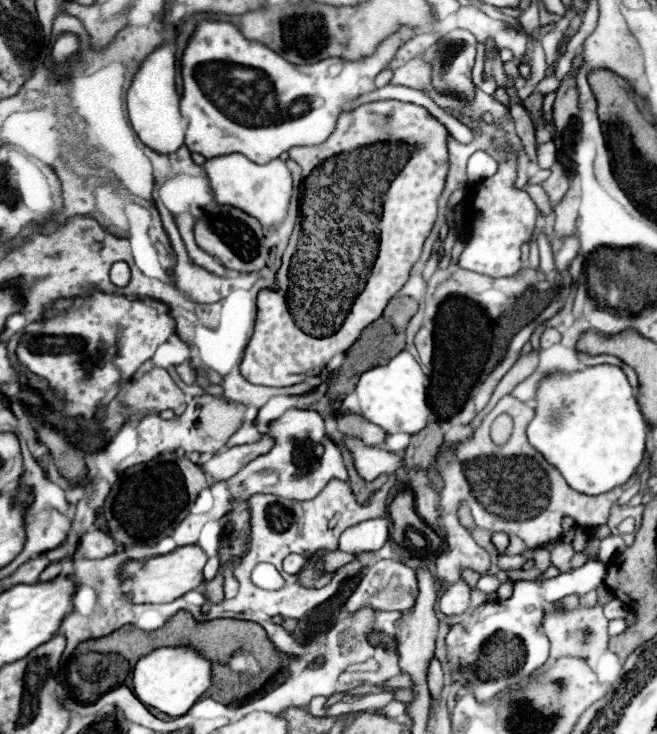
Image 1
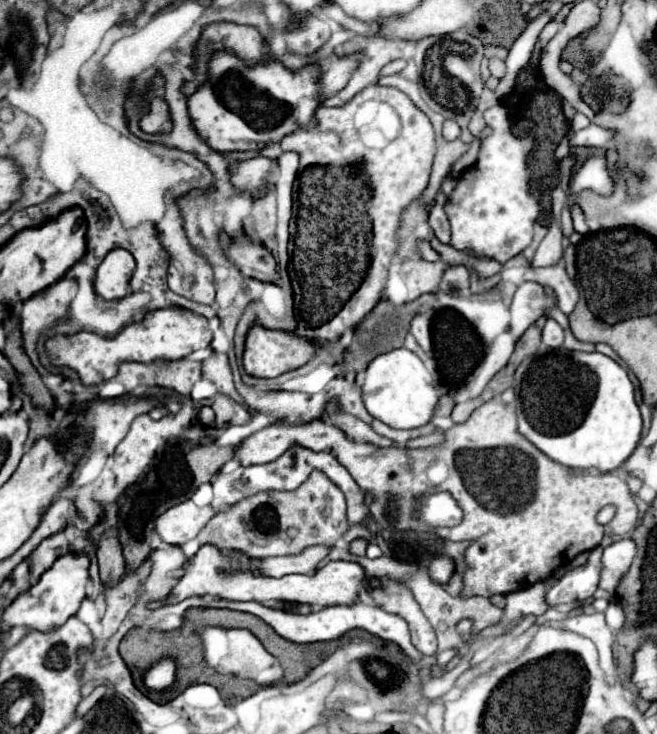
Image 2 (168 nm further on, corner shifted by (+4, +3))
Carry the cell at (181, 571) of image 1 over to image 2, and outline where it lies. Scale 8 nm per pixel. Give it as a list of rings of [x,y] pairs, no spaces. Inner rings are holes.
[[[202,545],[198,553],[188,559],[188,563],[182,567],[182,577],[172,587],[168,599],[162,601],[150,601],[148,609],[158,609],[166,603],[178,603],[186,597],[194,595],[218,595],[222,599],[230,601],[290,601],[290,603],[308,603],[308,605],[350,605],[356,597],[360,587],[366,587],[366,575],[364,569],[358,563],[352,561],[330,561],[324,569],[316,571],[314,575],[286,575],[282,579],[270,579],[270,577],[256,577],[246,567],[250,563],[248,557],[240,553],[224,555],[214,545]],[[232,561],[238,563],[238,569],[232,569]]]

